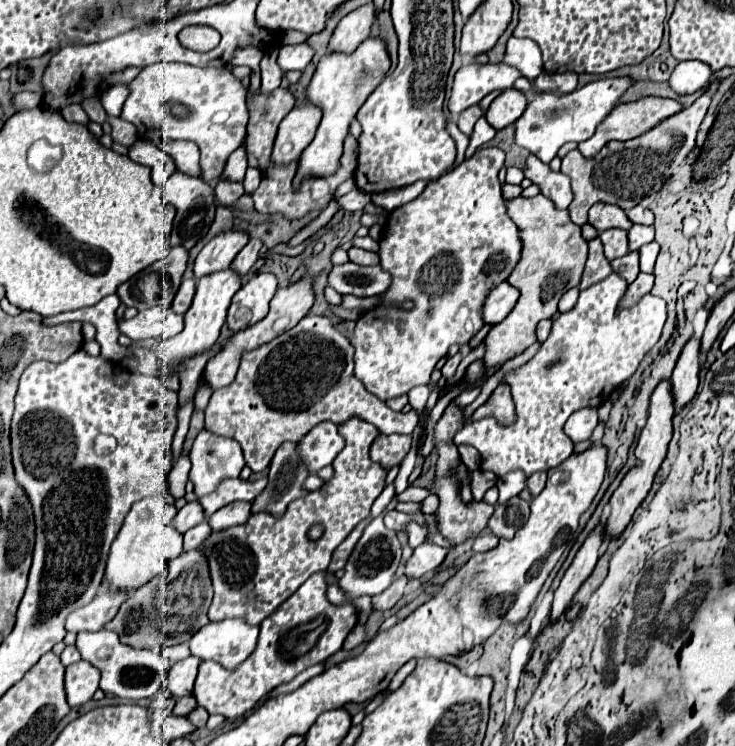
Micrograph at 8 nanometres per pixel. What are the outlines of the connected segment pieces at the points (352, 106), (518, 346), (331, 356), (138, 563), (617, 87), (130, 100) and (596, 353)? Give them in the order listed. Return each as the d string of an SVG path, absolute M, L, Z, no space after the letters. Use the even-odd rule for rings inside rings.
M367 38L353 54L325 54L317 70L305 90L307 100L315 106L321 108L323 118L321 124L315 132L313 142L305 148L299 160L297 174L293 178L293 188L297 190L303 180L307 178L319 178L319 176L329 176L337 172L341 166L341 156L343 156L343 140L349 134L349 126L357 114L357 110L363 106L363 102L369 98L369 94L375 90L375 86L381 82L381 78L389 72L389 54L385 48L385 42L381 38Z
M543 194L533 198L517 196L505 200L505 206L511 220L517 222L517 226L521 228L521 260L513 270L513 276L509 276L507 280L521 290L521 300L517 302L513 312L503 322L493 326L493 330L485 338L487 352L483 360L489 368L523 354L533 342L537 342L537 322L541 322L543 318L553 318L557 314L557 302L561 294L579 284L587 260L587 242L581 236L581 228L569 220L569 210L559 210Z
M307 314L297 326L259 346L255 352L247 352L241 358L241 366L233 384L213 392L211 402L205 410L205 428L213 434L235 438L241 444L247 466L253 472L261 472L263 468L267 468L281 442L297 442L305 432L309 432L309 428L313 428L321 420L333 420L335 424L339 424L349 416L361 416L385 434L411 434L415 430L415 424L419 422L417 410L393 412L377 396L369 394L361 380L357 380L353 374L353 346L349 338L335 330L329 318Z
M143 498L133 504L131 512L123 522L123 528L119 530L111 546L111 554L107 560L105 582L109 590L139 588L141 584L149 582L153 576L161 574L167 568L167 564L181 554L183 534L173 526L175 516L177 516L177 508L167 502Z
M631 76L599 78L569 94L547 94L547 92L535 94L529 100L525 112L513 122L515 144L529 150L537 158L541 158L545 164L549 164L565 142L583 142L583 140L591 138L595 128L619 104L621 96L629 90L631 84L633 84Z
M157 62L141 70L141 74L129 84L129 96L123 104L121 118L131 122L137 128L137 134L141 127L145 127L143 137L147 140L157 142L159 133L163 140L191 140L201 150L201 176L209 182L213 178L219 178L227 158L231 152L243 142L245 138L245 126L249 120L249 108L245 104L247 90L243 84L225 68L199 68L191 64L181 62Z
M611 274L603 282L593 284L587 290L581 290L575 308L571 308L569 312L563 312L553 322L551 334L543 342L541 350L529 362L517 368L513 374L503 378L503 382L511 384L517 422L513 422L511 426L499 426L495 418L483 418L483 420L471 422L461 432L457 432L455 436L457 446L469 444L479 450L481 470L493 472L497 478L503 478L513 470L521 470L525 472L525 476L531 476L535 472L547 472L571 456L573 442L563 434L563 424L567 422L567 418L585 406L599 408L601 404L605 404L609 394L635 374L645 354L657 344L661 336L661 328L667 318L665 302L653 294L647 294L645 298L639 300L639 304L631 308L619 308L619 300L625 288L627 288L627 282L621 276Z

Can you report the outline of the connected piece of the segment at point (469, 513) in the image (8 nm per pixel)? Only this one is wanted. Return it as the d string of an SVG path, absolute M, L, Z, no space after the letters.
M451 478L431 482L427 488L435 488L435 494L441 500L439 510L435 512L437 528L451 544L461 544L467 538L475 538L487 526L487 520L495 510L485 502L463 504L457 494L455 480Z

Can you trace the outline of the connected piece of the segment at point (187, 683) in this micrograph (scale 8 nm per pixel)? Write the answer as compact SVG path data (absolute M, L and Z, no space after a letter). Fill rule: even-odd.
M189 656L189 658L185 658L185 660L171 666L171 672L169 672L169 678L167 678L167 688L169 688L171 696L181 698L181 696L191 694L199 662L201 662L199 658Z

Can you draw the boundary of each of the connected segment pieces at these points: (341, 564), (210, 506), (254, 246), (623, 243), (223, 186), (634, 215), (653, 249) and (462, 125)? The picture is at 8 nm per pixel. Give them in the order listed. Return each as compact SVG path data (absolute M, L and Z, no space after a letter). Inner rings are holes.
M369 516L365 522L359 522L359 524L355 526L355 530L345 538L345 542L337 548L337 552L333 552L333 558L331 558L331 564L329 564L329 570L331 570L331 572L339 572L339 570L345 568L345 562L349 560L349 556L351 556L355 544L357 544L357 540L361 538L361 534L363 534L365 526L369 524L369 520L371 520L371 516Z
M241 478L223 480L223 484L219 484L219 488L215 492L201 498L199 502L201 502L205 514L211 516L215 510L219 510L219 508L223 508L231 502L237 502L237 500L253 502L255 496L261 494L265 484L267 484L267 478L259 478L259 480L241 480Z
M253 238L253 240L249 240L247 246L237 254L237 258L235 258L233 264L231 264L231 270L233 270L239 278L243 278L243 276L251 270L251 266L255 264L255 260L257 260L257 256L259 256L261 246L263 246L263 242L257 240L257 238Z
M611 228L599 234L603 246L605 246L605 256L607 260L615 260L619 256L625 256L629 252L627 248L627 232L619 228Z
M219 180L217 186L215 186L215 194L217 194L217 200L225 206L231 206L235 204L243 194L245 194L245 188L243 188L243 182L231 182L231 180Z
M637 204L635 208L631 208L627 216L633 224L653 224L653 212L643 204Z
M657 242L645 244L645 246L641 246L639 254L641 254L641 272L653 272L653 264L659 254L659 244Z
M479 106L467 108L465 112L461 112L461 114L459 114L459 120L457 120L459 130L461 130L463 134L470 136L471 132L473 132L475 123L479 118L481 118L481 116L483 116L483 112L481 112L481 108L479 108Z

